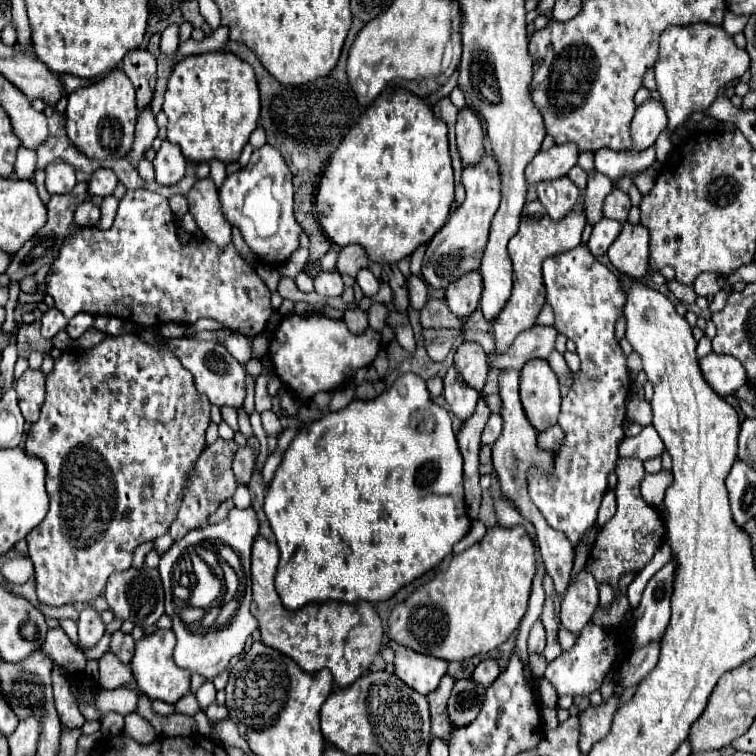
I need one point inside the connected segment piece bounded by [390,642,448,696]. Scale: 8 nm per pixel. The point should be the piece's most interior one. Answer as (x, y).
(422, 673)

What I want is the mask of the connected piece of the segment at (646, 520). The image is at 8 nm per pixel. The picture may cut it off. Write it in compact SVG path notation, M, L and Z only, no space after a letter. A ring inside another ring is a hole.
M620 458L616 464L618 474L618 486L616 486L616 514L600 528L600 534L596 538L596 544L590 552L590 558L586 562L586 572L590 572L598 584L608 582L618 598L618 584L624 574L632 574L642 570L656 554L658 546L664 542L664 520L658 508L648 506L646 500L640 494L640 482L646 476L644 464L634 458Z

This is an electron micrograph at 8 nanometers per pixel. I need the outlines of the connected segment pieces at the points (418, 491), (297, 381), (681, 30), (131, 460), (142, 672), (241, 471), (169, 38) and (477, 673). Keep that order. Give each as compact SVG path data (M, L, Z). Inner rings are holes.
M416 374L400 376L384 394L372 400L352 400L340 412L326 412L320 420L304 426L292 444L286 448L280 466L274 472L274 478L266 490L264 512L276 536L276 544L280 546L280 568L276 572L276 590L282 598L282 604L288 610L298 610L310 602L328 602L328 600L342 600L342 602L382 602L396 594L404 584L410 584L414 578L426 574L430 568L440 564L446 554L452 552L452 546L468 532L470 518L464 504L464 486L462 486L462 454L452 430L450 414L432 402L426 382Z
M292 314L286 316L280 324L278 330L274 332L272 340L270 340L270 360L274 364L274 370L278 374L278 378L300 398L300 400L310 400L316 392L330 392L334 390L338 384L342 384L346 378L350 378L358 368L362 366L370 366L374 362L374 358L378 356L380 350L380 332L366 328L366 332L362 334L354 334L346 328L344 320L334 320L328 318L324 314Z
M688 24L688 26L670 26L660 36L660 56L654 66L656 70L656 84L660 92L660 100L668 114L668 125L658 136L656 160L664 164L673 153L671 135L674 130L684 124L690 114L702 112L710 108L716 100L718 90L724 88L728 82L738 80L750 66L748 52L738 48L730 34L722 30L722 26L714 24Z
M120 334L114 338L106 338L98 346L86 350L86 352L64 352L50 374L46 374L46 402L42 406L40 420L32 424L28 438L26 438L26 454L42 458L46 464L46 476L48 476L48 496L50 496L50 512L48 516L26 536L28 542L28 556L34 564L34 578L36 578L36 594L38 600L48 604L48 606L64 606L72 602L92 602L96 596L104 592L106 580L114 572L122 572L130 568L132 564L132 552L136 546L144 542L152 542L154 538L162 536L168 532L172 520L178 514L178 508L182 504L184 492L188 488L188 476L194 472L194 466L206 446L204 434L210 422L210 402L206 402L206 394L200 394L198 388L194 386L194 376L190 370L178 370L176 366L180 364L178 358L170 352L158 352L146 342L142 342L138 336L132 334ZM150 486L152 488L152 498L142 496L142 488Z
M156 630L152 634L142 636L136 642L134 656L130 660L130 668L132 668L132 674L138 682L140 692L144 692L148 698L160 698L170 704L174 704L176 700L186 696L190 690L190 674L186 670L178 668L172 660L174 644L176 644L176 638L174 638L172 630Z
M242 446L238 448L238 452L234 454L234 474L238 478L238 482L248 484L252 470L254 470L254 460L256 460L256 450L252 450L250 446Z
M168 26L160 36L160 52L162 54L176 54L178 50L178 26Z
M482 660L482 662L474 668L474 672L472 672L472 680L486 688L486 686L490 686L490 684L494 682L496 674L500 674L498 664L496 664L494 660Z

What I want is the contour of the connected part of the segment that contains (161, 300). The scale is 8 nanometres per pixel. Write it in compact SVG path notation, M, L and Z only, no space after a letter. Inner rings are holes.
M148 190L126 192L110 230L72 226L50 272L46 274L46 292L54 298L56 308L62 310L68 320L78 312L88 312L92 316L118 316L142 326L168 322L192 324L200 318L212 318L250 338L262 334L272 312L270 290L232 244L220 248L206 240L200 246L192 242L182 246L176 236L176 216L172 214L168 200Z

